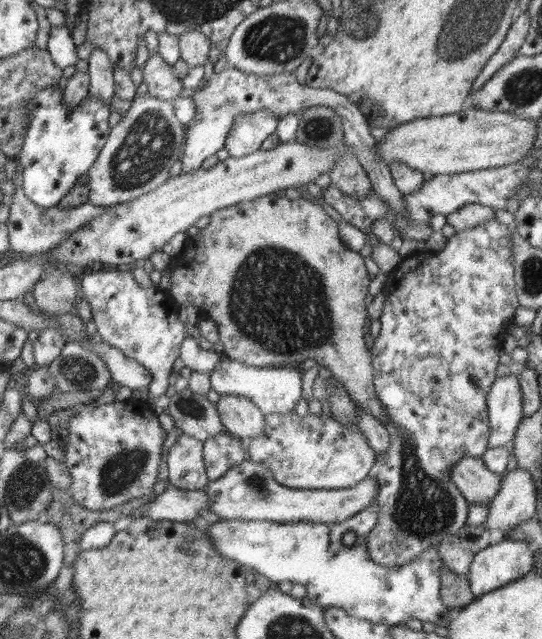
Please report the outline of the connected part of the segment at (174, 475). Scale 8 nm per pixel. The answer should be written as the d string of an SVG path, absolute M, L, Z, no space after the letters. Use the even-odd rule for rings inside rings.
M179 435L168 452L167 482L184 490L205 489L209 480L203 458L203 441Z

